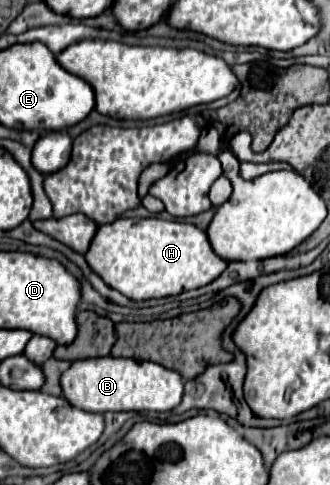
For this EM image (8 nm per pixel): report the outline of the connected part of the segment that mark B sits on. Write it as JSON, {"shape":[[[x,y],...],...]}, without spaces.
{"shape":[[[96,357],[74,361],[60,377],[62,395],[78,409],[90,413],[106,411],[170,411],[182,401],[184,379],[158,363],[124,357]]]}

